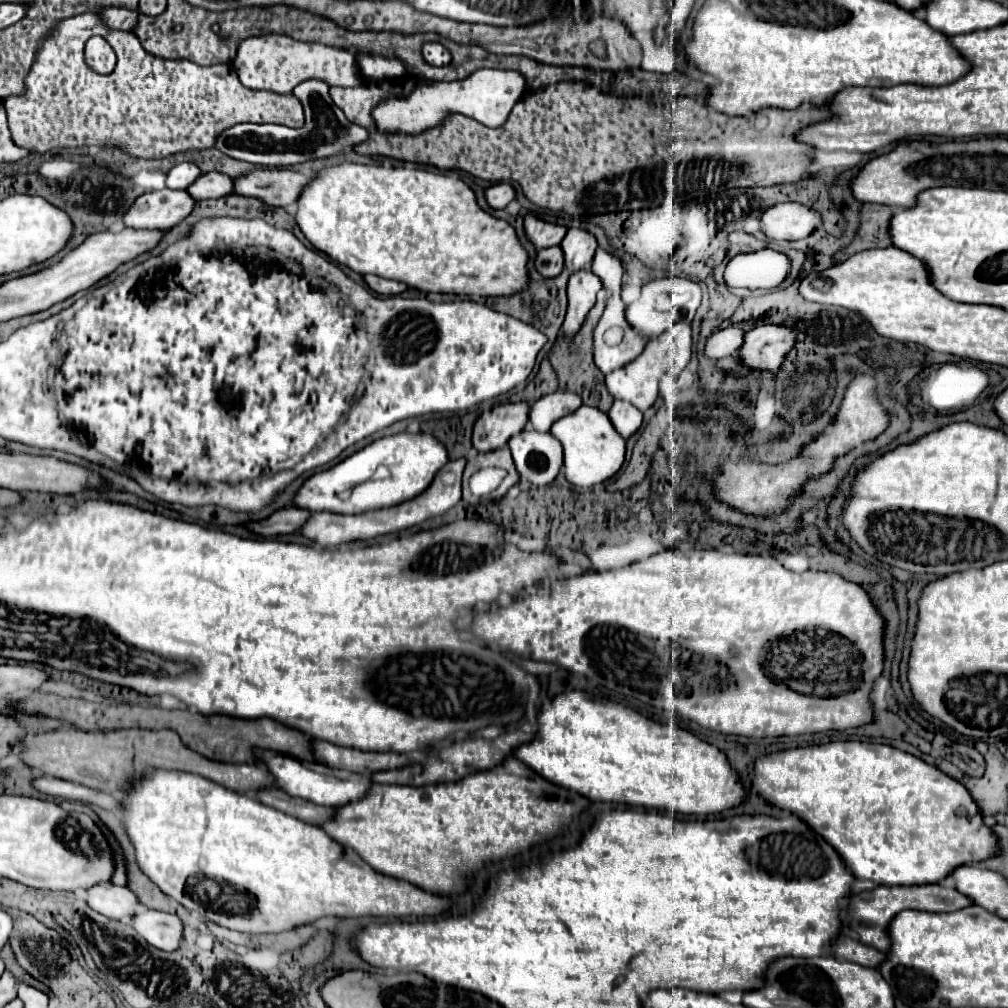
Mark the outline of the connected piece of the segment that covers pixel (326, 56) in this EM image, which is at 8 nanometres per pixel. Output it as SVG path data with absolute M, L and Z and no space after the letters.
M282 34L254 36L240 44L234 68L240 82L252 90L270 90L290 94L302 80L322 80L330 86L355 87L363 83L356 59L346 50L330 48L318 42L296 42Z

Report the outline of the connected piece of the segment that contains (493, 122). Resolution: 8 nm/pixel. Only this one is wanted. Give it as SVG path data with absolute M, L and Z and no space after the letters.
M482 68L480 72L474 72L474 76L468 76L466 80L458 82L420 82L406 98L384 98L380 104L374 106L372 118L378 132L384 134L422 134L430 128L442 126L442 122L450 114L464 114L470 116L484 126L498 128L506 122L510 110L514 104L524 96L526 80L522 74L512 70L492 70Z

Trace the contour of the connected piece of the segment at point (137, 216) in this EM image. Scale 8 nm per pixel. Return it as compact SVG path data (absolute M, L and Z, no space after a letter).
M156 190L142 194L124 214L124 224L146 230L168 230L180 224L196 206L196 200L184 190Z

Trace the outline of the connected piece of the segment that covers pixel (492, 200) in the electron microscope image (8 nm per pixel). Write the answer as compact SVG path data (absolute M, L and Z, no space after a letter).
M506 182L494 184L486 190L486 200L492 208L506 208L514 198L516 198L516 190Z

